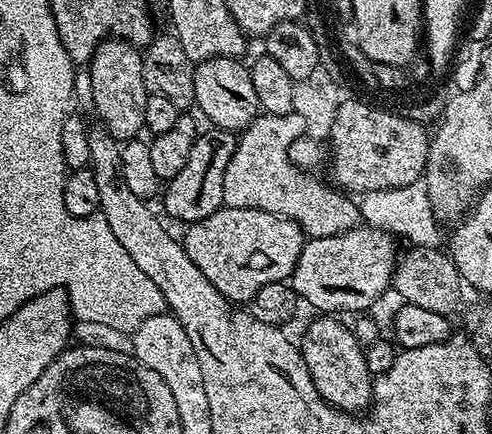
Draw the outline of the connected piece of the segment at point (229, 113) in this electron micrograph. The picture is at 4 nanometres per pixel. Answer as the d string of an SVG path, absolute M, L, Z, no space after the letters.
M209 57L195 64L193 73L193 93L195 107L208 119L212 128L221 131L242 132L261 108L257 101L257 93L253 89L251 68L239 57Z

